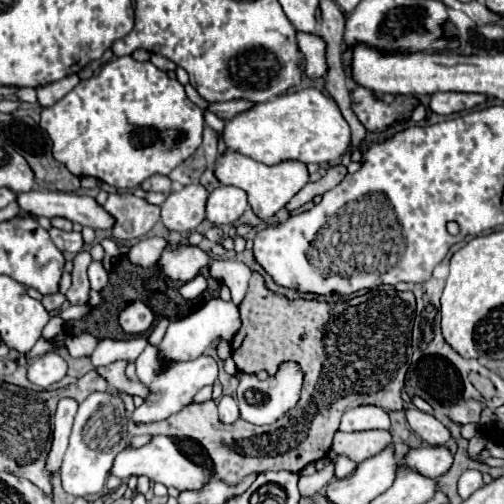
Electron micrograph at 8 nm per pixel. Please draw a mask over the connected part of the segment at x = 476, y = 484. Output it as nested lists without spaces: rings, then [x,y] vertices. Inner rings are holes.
[[[469,469],[465,471],[461,477],[459,477],[459,485],[457,485],[457,491],[459,491],[459,497],[465,499],[469,497],[473,491],[477,491],[481,487],[481,473],[475,471],[475,469]]]

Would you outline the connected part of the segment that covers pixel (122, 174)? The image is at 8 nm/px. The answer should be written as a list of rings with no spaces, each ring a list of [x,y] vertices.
[[[127,55],[109,61],[99,75],[81,81],[53,107],[43,109],[39,125],[53,141],[53,157],[73,175],[89,175],[119,189],[133,189],[153,173],[169,175],[181,161],[191,157],[201,145],[205,121],[203,111],[187,99],[177,79],[169,79],[167,73],[157,69],[151,61],[139,63]]]

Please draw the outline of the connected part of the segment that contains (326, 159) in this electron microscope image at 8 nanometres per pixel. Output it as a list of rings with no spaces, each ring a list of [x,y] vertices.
[[[317,89],[285,93],[267,103],[253,105],[251,109],[229,119],[223,133],[217,133],[217,137],[225,139],[229,151],[237,151],[265,165],[277,165],[289,159],[301,163],[335,165],[351,145],[349,125],[343,119],[337,103]]]

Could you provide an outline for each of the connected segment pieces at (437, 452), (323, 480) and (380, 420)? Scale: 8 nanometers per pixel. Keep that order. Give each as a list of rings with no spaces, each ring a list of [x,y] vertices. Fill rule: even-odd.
[[[419,447],[419,449],[411,449],[403,461],[399,461],[401,465],[407,465],[409,469],[417,469],[419,473],[425,473],[425,477],[441,477],[453,463],[453,455],[449,449],[445,447]]]
[[[325,457],[327,467],[323,471],[317,471],[313,475],[299,475],[299,491],[303,497],[313,497],[315,493],[321,491],[323,485],[327,485],[333,477],[333,463]]]
[[[361,405],[349,409],[341,417],[341,431],[365,431],[365,429],[389,429],[389,415],[375,405]]]

